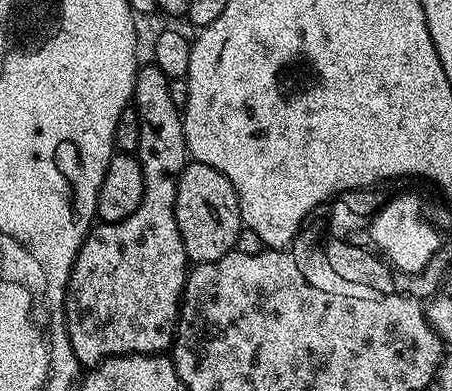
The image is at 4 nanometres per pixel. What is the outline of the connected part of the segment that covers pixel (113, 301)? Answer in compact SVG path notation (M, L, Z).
M153 63L143 64L136 75L132 107L140 119L137 159L144 171L144 199L128 219L98 223L84 239L66 288L66 326L79 366L93 367L110 357L129 353L162 355L174 344L178 314L186 292L188 258L180 227L176 227L176 187L188 164L180 107L172 103L171 80Z

